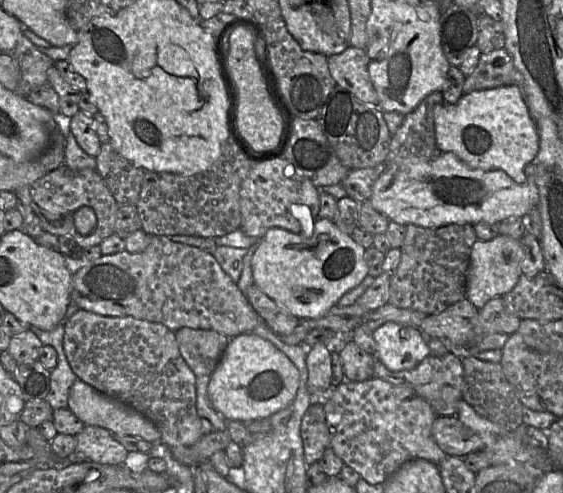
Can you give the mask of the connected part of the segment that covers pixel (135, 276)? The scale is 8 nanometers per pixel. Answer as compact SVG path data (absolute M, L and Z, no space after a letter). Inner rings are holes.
M153 235L148 247L140 253L130 253L126 250L110 255L101 255L98 259L82 267L73 267L73 300L79 309L84 309L104 316L124 317L131 316L137 319L161 323L175 332L182 327L193 329L213 330L229 338L243 333L252 332L262 323L261 317L248 302L245 295L236 283L223 271L213 254L203 249L172 241L169 236Z

